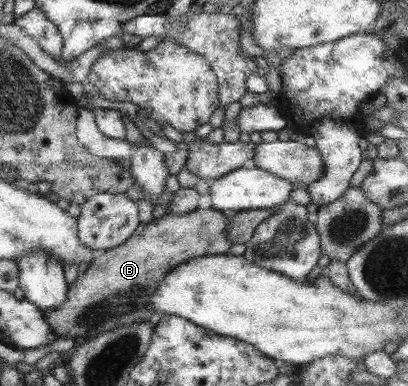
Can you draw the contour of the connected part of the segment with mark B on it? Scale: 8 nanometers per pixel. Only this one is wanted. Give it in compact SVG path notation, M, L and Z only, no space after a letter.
M213 208L195 209L181 214L165 214L162 217L139 223L129 239L123 244L104 252L97 253L87 265L83 274L77 275L74 282L68 284L65 300L56 307L45 309L42 312L43 321L57 339L84 338L87 330L101 324L109 318L115 318L119 314L127 314L133 310L143 310L147 306L147 300L153 296L154 289L158 288L158 281L167 272L171 272L178 264L197 258L199 256L213 256L226 254L232 242L225 238L224 226L227 222L227 213L221 213Z

